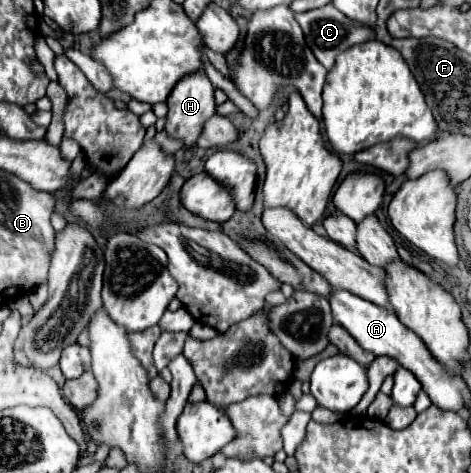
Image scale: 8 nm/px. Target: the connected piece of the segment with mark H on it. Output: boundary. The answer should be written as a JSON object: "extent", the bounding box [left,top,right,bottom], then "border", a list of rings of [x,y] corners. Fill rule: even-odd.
{"extent":[166,73,216,149],"border":[[[194,73],[190,77],[184,77],[182,81],[176,83],[168,97],[168,115],[166,115],[166,133],[172,139],[178,139],[184,143],[184,149],[194,149],[204,123],[216,113],[216,103],[214,103],[214,87],[206,73]]]}

